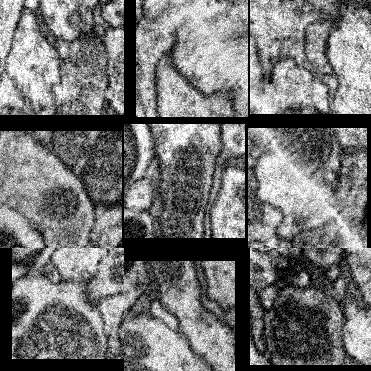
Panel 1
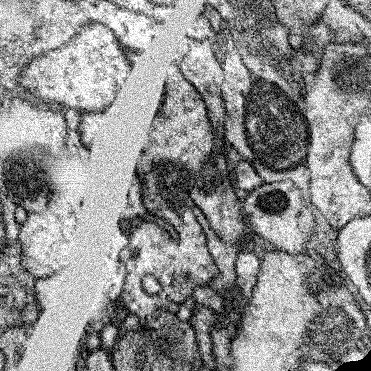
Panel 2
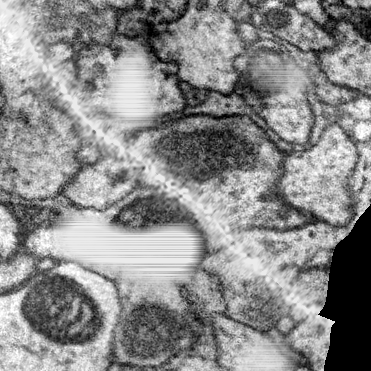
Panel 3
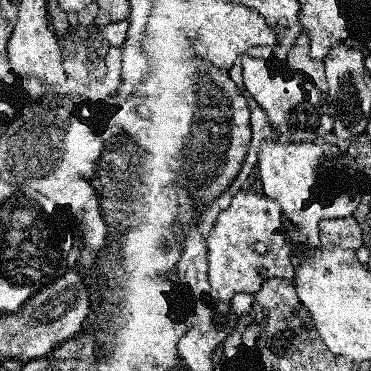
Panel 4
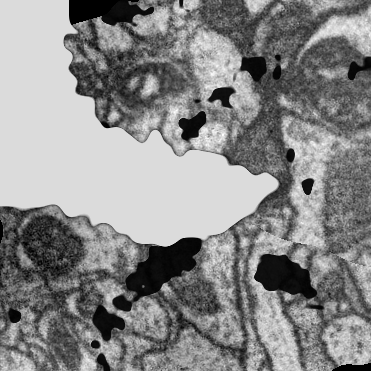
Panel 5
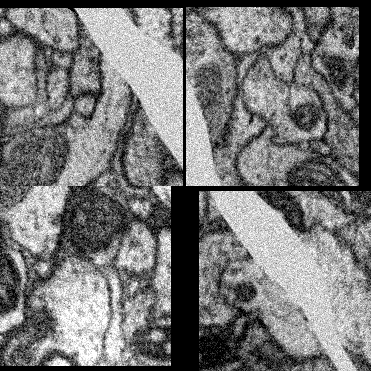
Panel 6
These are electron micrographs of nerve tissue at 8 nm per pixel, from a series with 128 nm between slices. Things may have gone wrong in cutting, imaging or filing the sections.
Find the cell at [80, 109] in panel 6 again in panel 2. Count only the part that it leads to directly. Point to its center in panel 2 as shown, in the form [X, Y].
[200, 26]

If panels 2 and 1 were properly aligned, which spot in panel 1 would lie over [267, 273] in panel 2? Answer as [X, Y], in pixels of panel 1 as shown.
[157, 319]

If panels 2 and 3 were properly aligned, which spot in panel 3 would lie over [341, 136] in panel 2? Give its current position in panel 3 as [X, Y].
[115, 282]

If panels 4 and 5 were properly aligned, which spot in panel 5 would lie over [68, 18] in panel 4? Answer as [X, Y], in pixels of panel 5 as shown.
[346, 294]

